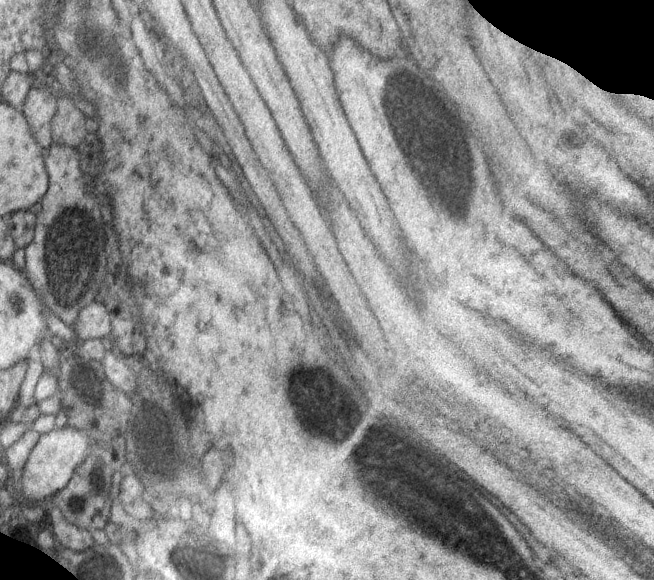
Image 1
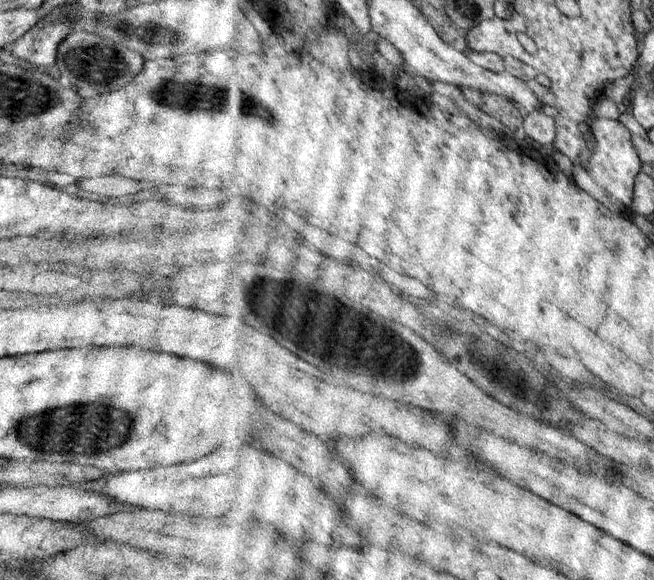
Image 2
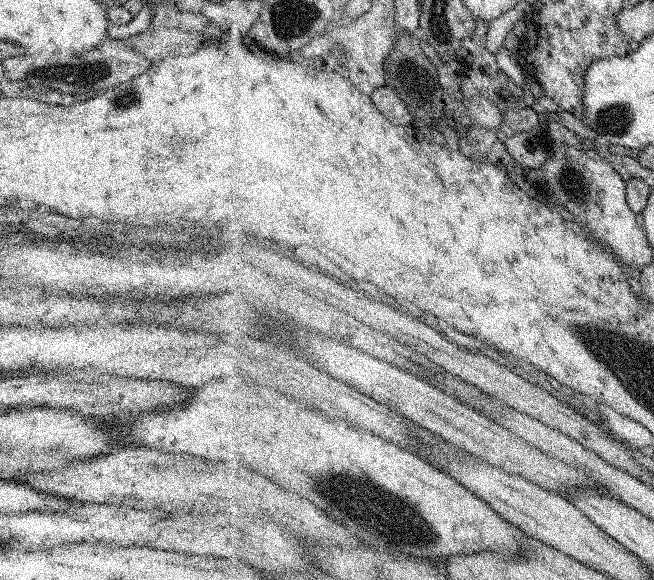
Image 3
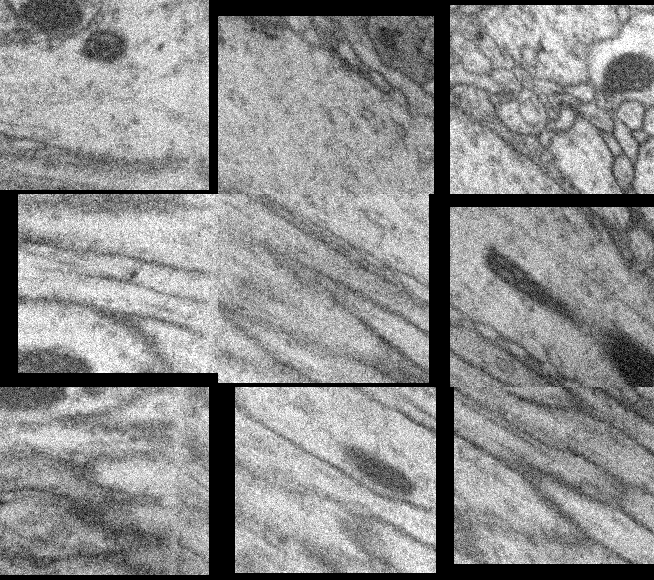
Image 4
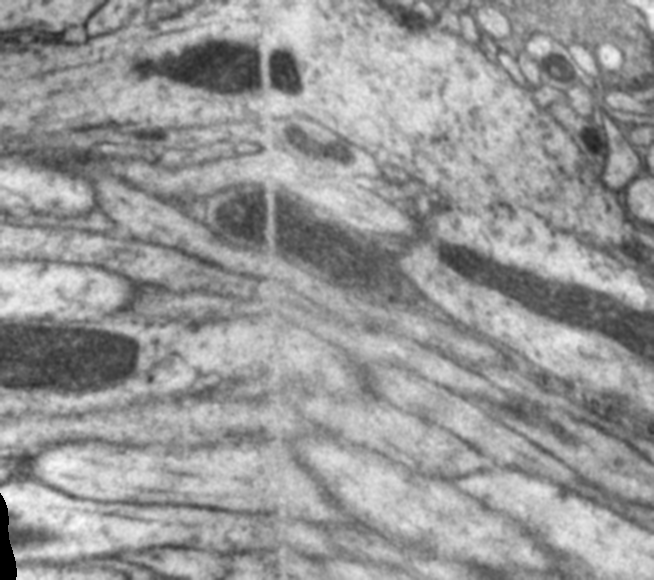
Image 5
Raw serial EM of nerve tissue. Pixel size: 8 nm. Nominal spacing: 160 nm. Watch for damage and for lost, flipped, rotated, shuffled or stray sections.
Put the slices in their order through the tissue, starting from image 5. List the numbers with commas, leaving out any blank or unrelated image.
5, 2, 4, 3, 1

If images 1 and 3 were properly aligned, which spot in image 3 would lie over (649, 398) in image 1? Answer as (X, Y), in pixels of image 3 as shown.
(12, 397)

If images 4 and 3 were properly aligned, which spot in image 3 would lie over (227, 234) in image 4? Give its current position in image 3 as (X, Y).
(272, 290)

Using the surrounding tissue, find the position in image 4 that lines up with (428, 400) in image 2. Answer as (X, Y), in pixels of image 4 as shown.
(376, 372)

